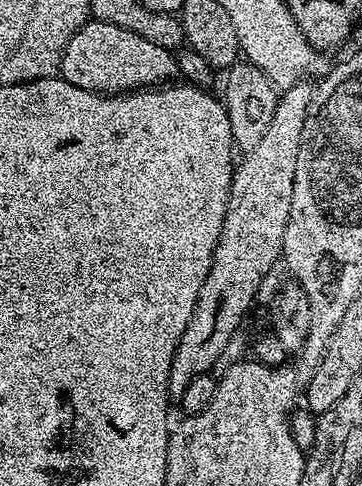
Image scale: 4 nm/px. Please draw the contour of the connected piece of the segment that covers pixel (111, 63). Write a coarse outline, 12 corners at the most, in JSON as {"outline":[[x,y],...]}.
{"outline":[[90,19],[59,76],[116,95],[178,76],[170,50]]}

